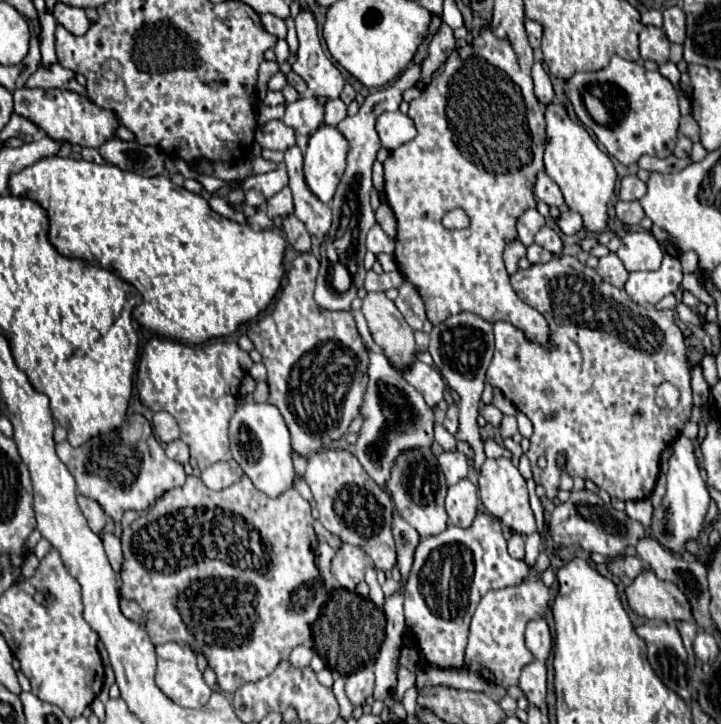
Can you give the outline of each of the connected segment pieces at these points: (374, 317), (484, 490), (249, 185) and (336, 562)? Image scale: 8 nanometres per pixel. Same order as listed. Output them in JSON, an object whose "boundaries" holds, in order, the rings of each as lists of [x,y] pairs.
{"boundaries":[[[[368,292],[364,296],[362,314],[368,320],[374,342],[384,348],[384,354],[394,366],[402,368],[414,360],[414,332],[384,292]]],[[[498,458],[498,460],[486,460],[482,464],[480,472],[480,500],[486,506],[486,510],[496,516],[504,526],[508,526],[512,532],[528,536],[536,532],[536,522],[534,514],[528,504],[528,490],[526,490],[526,480],[520,476],[518,468],[508,460],[508,458]]],[[[284,166],[268,172],[268,174],[254,174],[242,182],[242,190],[246,194],[246,204],[262,206],[268,198],[272,198],[280,188],[288,186],[288,172]]],[[[344,544],[332,560],[332,574],[336,576],[340,586],[348,590],[354,590],[354,586],[364,580],[364,568],[366,554],[350,544]]]]}

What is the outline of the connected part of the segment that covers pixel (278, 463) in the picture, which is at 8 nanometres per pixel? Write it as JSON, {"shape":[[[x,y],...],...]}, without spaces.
{"shape":[[[252,398],[238,400],[238,408],[230,418],[230,448],[234,460],[254,486],[270,498],[276,498],[294,486],[294,468],[290,458],[290,432],[280,416],[280,410],[268,402],[254,402]]]}

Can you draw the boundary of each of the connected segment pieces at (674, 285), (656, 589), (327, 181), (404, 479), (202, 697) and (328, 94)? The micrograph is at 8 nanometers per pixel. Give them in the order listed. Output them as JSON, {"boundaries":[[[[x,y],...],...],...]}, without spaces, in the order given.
{"boundaries":[[[[664,256],[656,272],[632,272],[626,282],[626,294],[640,306],[654,306],[664,296],[674,294],[682,282],[682,266],[678,258]]],[[[646,566],[646,570],[626,586],[628,606],[648,620],[690,620],[690,604],[686,596],[676,588],[674,582],[658,580],[654,572]]],[[[320,126],[308,140],[308,148],[304,152],[306,184],[310,192],[326,204],[336,194],[336,186],[344,174],[346,152],[348,142],[332,126]]],[[[412,448],[412,450],[400,452],[400,456],[396,458],[396,462],[392,466],[386,490],[392,496],[394,506],[400,512],[400,516],[412,528],[416,528],[416,532],[420,532],[420,536],[440,534],[446,528],[446,522],[448,522],[448,514],[444,510],[446,480],[444,480],[444,474],[440,472],[438,460],[430,448]]],[[[166,642],[156,646],[156,656],[156,684],[172,702],[184,708],[202,708],[210,700],[212,690],[196,668],[196,654],[188,646]]],[[[302,8],[302,12],[296,16],[296,32],[300,48],[296,54],[296,62],[292,64],[292,70],[308,84],[308,88],[318,98],[338,98],[346,82],[322,50],[316,20],[310,10]]]]}

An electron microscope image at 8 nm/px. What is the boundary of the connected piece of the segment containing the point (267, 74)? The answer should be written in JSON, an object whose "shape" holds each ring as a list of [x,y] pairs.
{"shape":[[[264,60],[264,62],[260,64],[260,70],[258,70],[258,84],[256,84],[256,88],[266,94],[266,92],[268,92],[268,80],[270,80],[276,72],[278,72],[278,64]]]}

